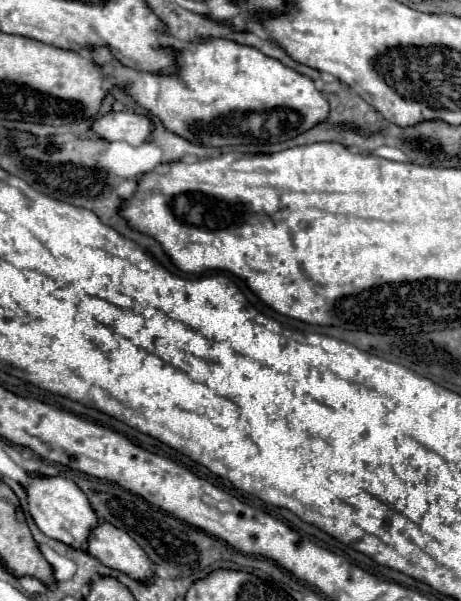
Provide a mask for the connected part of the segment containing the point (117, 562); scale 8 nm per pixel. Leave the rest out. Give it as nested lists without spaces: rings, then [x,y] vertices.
[[[100,522],[90,530],[86,550],[102,564],[128,574],[134,580],[146,582],[154,574],[152,562],[146,552],[120,528],[110,522]]]

